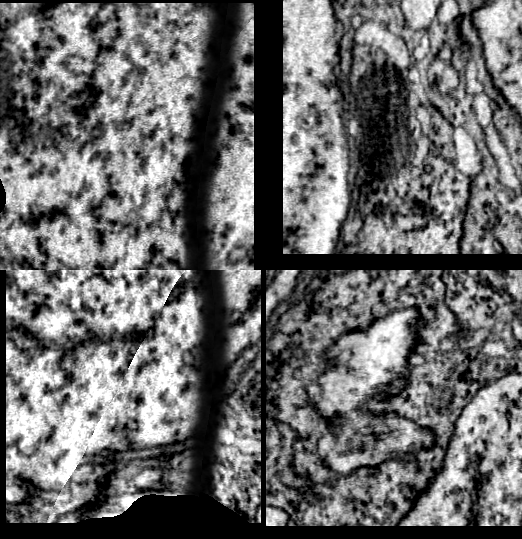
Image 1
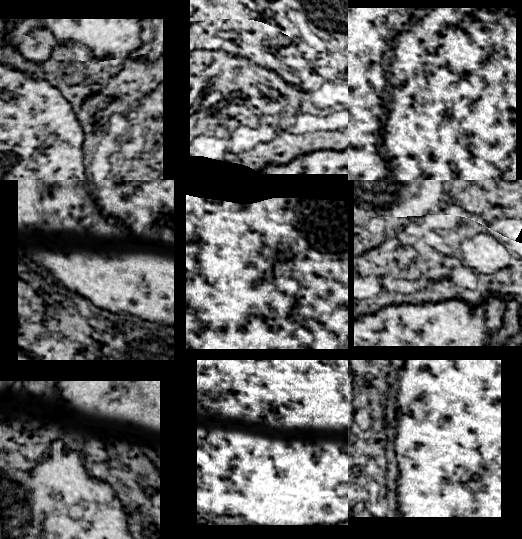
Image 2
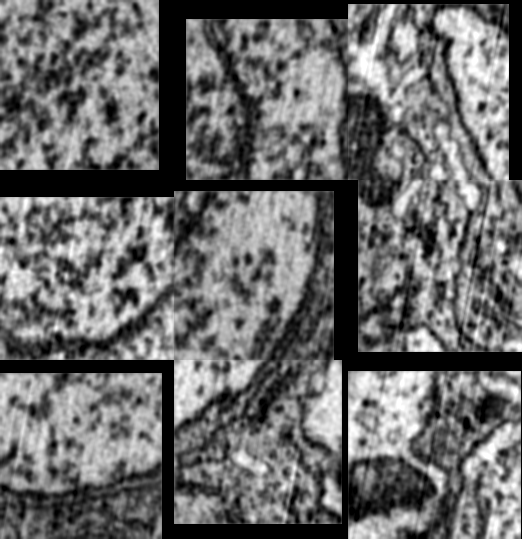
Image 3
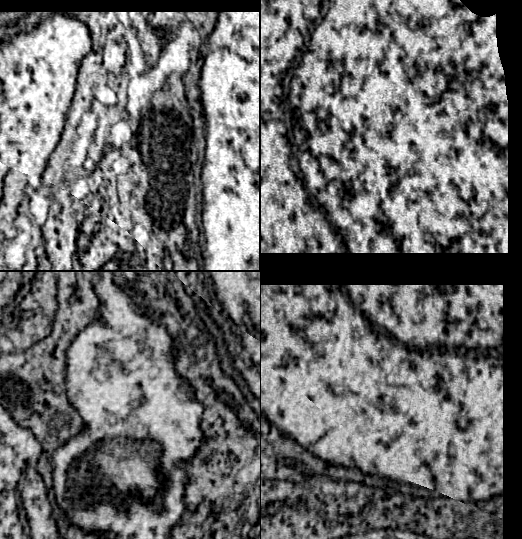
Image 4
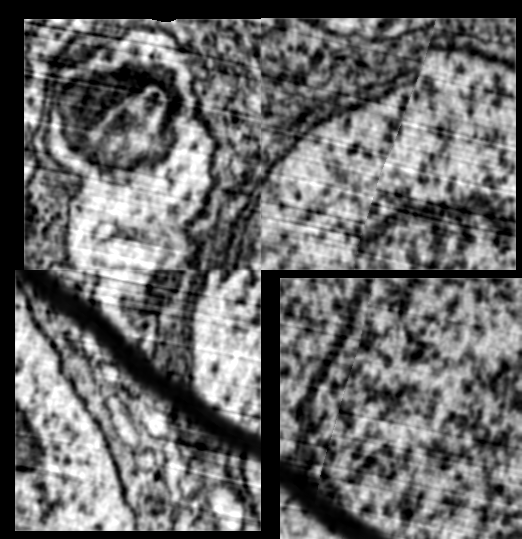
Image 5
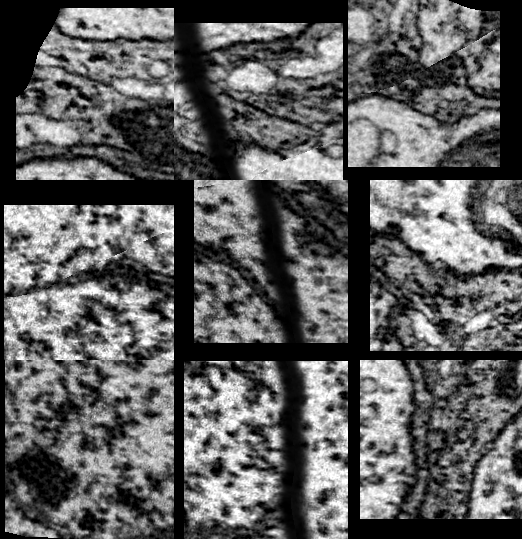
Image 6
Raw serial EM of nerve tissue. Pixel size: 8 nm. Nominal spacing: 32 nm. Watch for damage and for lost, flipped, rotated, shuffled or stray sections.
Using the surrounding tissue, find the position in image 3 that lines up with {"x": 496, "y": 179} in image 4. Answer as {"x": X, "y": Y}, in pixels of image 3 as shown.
{"x": 24, "y": 204}

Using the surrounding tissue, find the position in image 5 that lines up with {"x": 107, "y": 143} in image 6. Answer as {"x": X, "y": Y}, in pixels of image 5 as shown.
{"x": 227, "y": 467}

